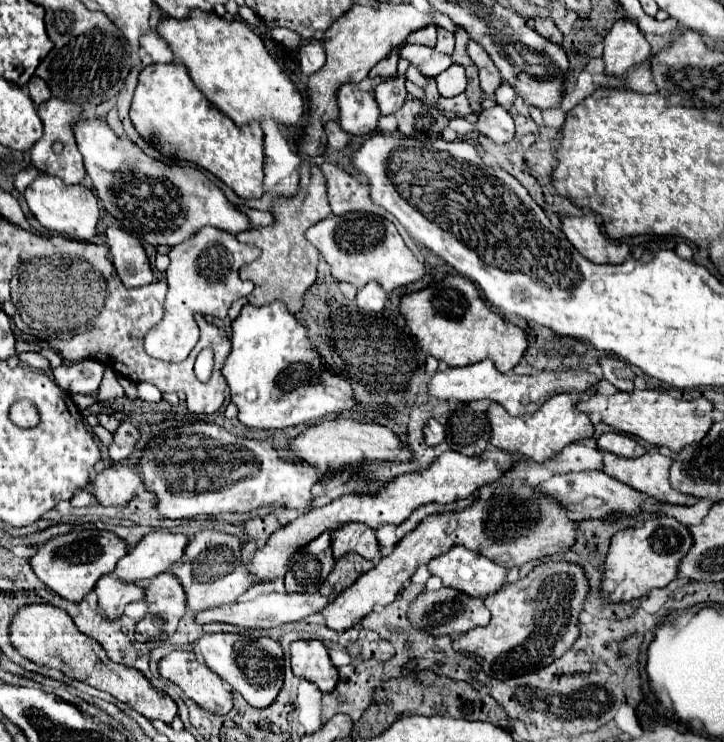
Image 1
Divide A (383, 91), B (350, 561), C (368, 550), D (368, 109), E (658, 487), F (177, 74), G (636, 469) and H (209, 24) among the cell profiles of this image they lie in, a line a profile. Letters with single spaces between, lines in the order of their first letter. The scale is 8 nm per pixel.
A
B
C
D
E G
F
H

